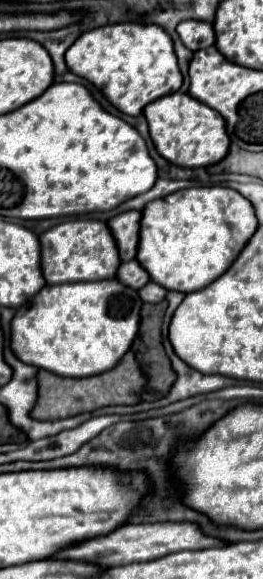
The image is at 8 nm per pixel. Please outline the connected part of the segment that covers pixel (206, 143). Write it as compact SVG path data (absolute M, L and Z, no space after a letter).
M174 92L154 100L144 108L144 116L148 120L150 138L158 154L176 166L182 168L210 166L220 162L228 154L230 140L226 134L224 118L188 94Z

